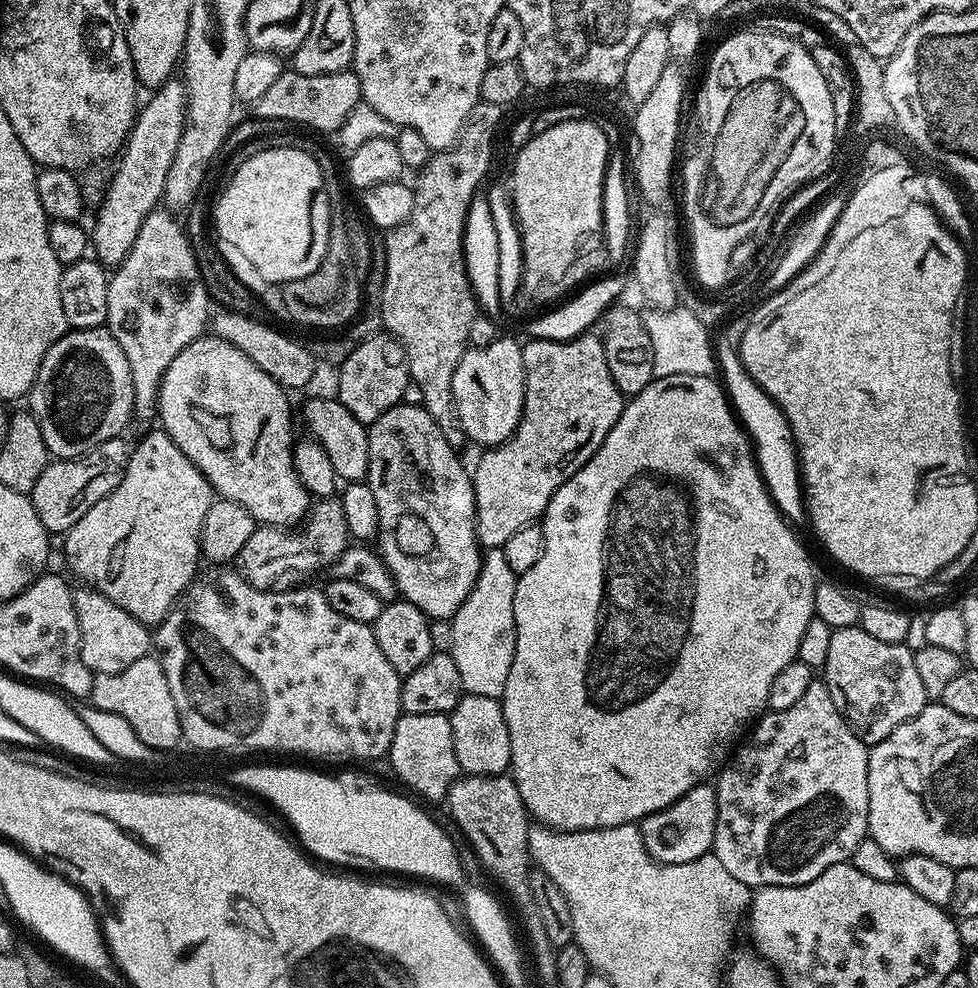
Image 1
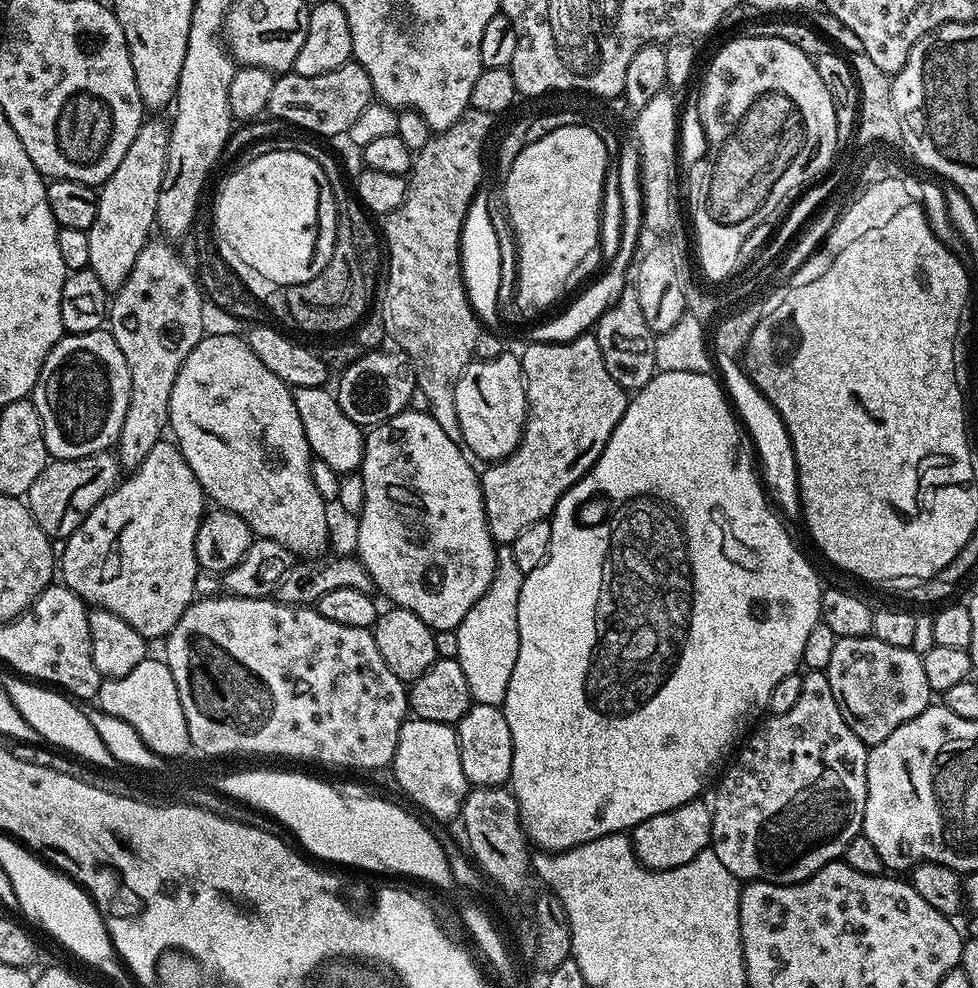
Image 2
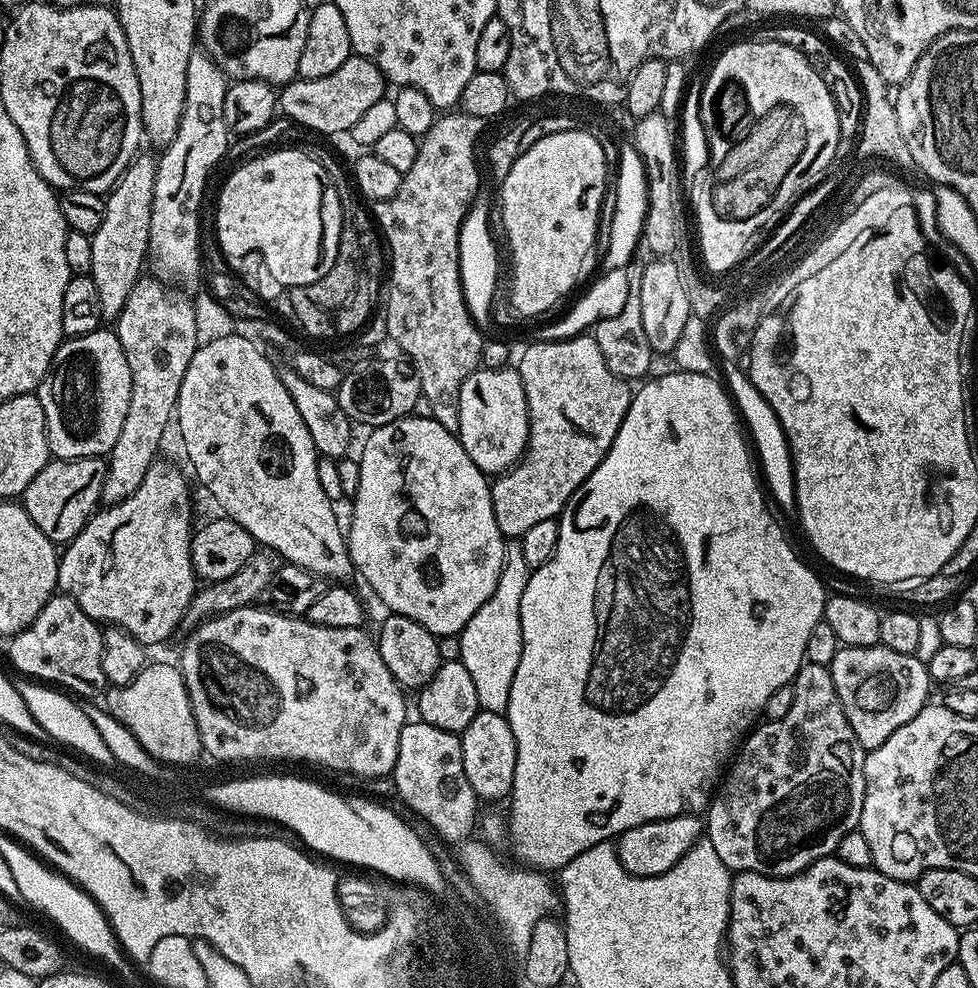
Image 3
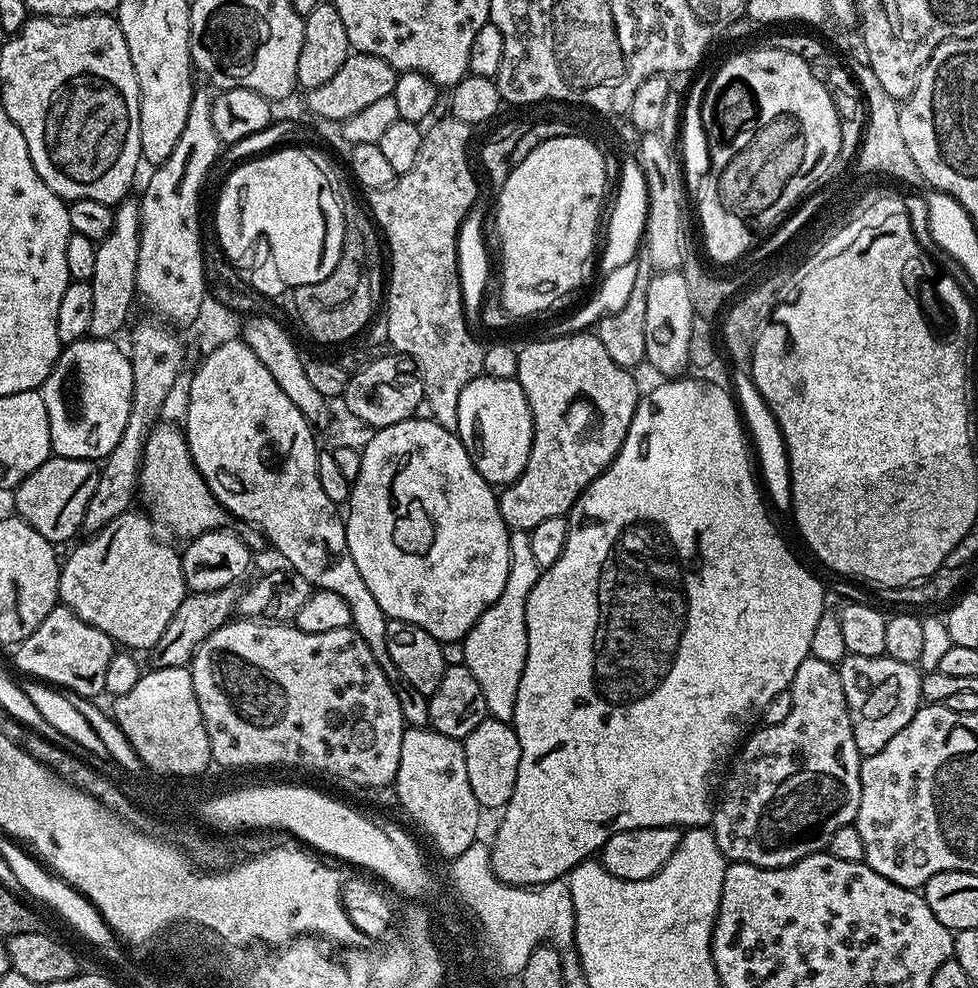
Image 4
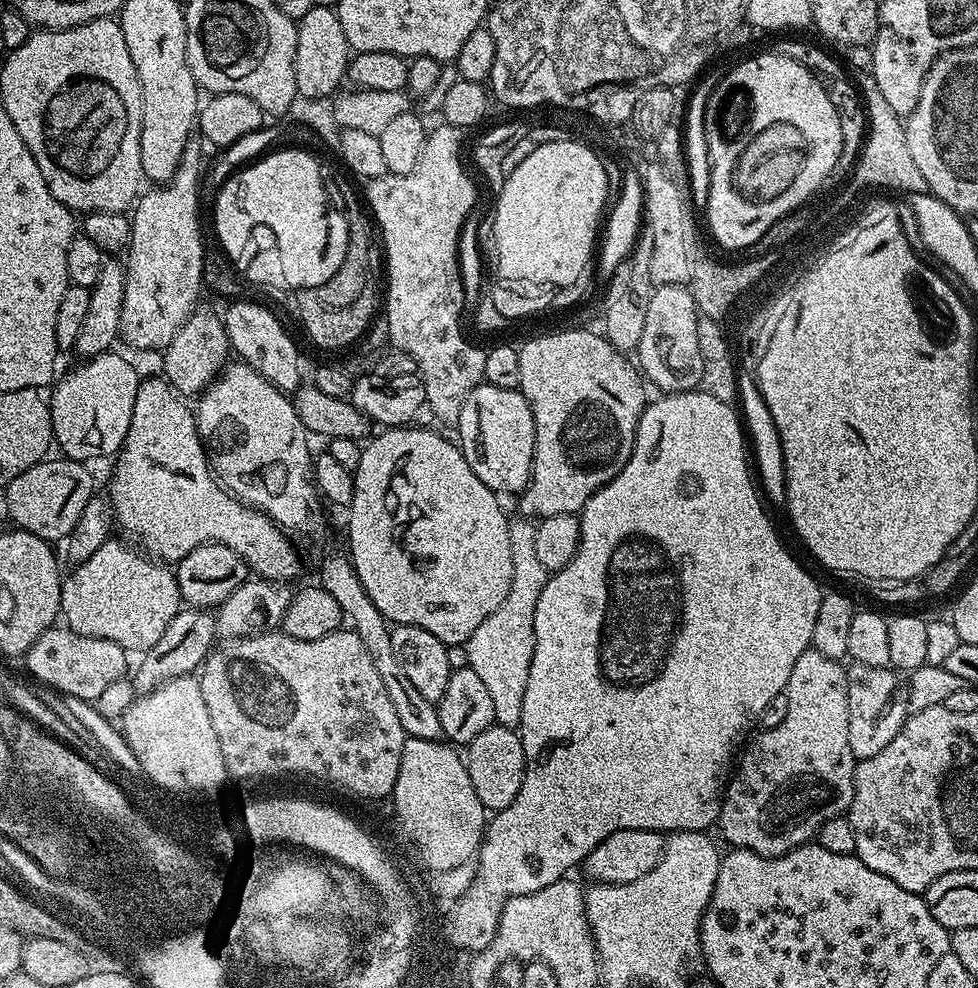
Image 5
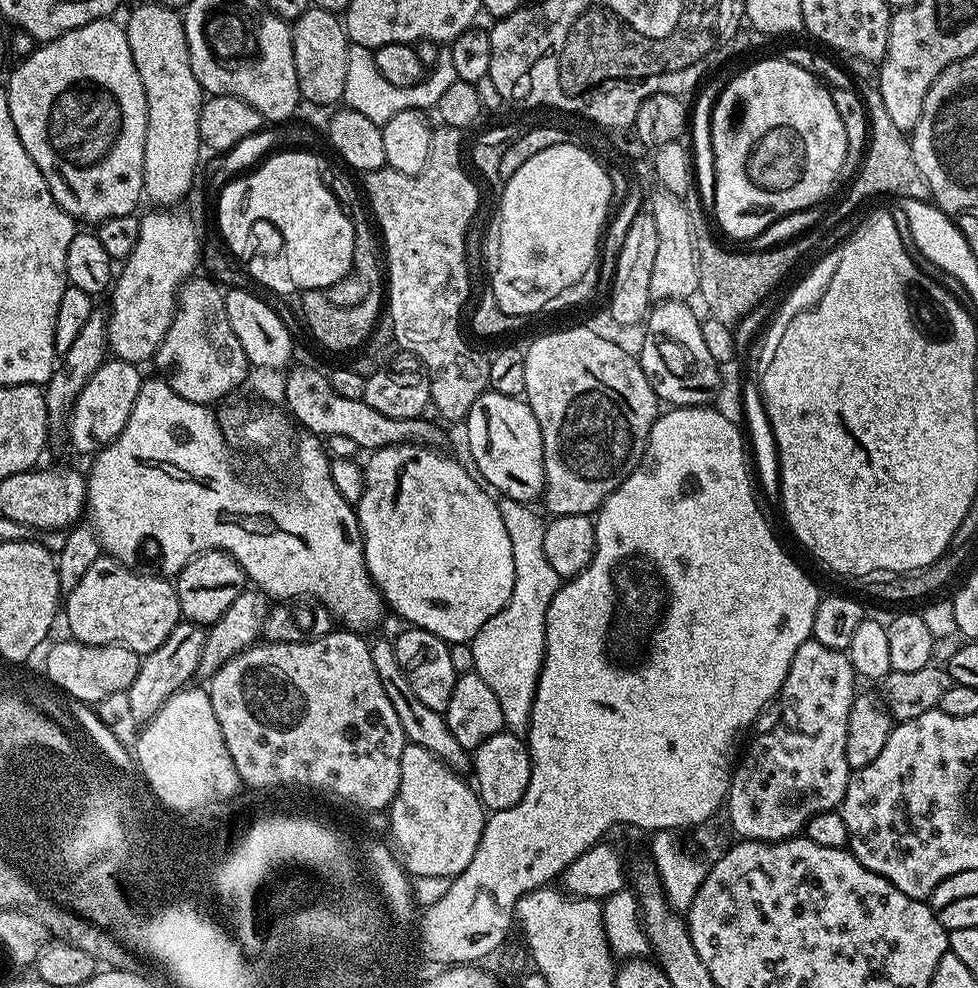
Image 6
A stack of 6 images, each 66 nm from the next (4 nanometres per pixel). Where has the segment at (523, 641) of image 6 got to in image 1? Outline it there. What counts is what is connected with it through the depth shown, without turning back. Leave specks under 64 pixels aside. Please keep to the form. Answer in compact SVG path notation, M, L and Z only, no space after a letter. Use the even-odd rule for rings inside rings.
M489 548L480 561L480 573L474 582L474 590L462 602L462 606L452 615L453 630L452 657L462 674L462 686L469 696L482 694L482 698L500 700L506 690L506 678L510 678L510 666L516 653L516 627L514 626L514 594L518 577L506 562L503 548Z

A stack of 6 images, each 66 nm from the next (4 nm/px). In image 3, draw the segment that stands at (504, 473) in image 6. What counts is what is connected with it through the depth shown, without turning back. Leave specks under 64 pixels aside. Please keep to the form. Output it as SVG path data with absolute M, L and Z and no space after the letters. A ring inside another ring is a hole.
M511 367L490 368L471 372L462 382L460 391L460 441L466 454L485 474L503 474L514 467L524 455L528 444L528 403L524 389L520 387L520 373Z

